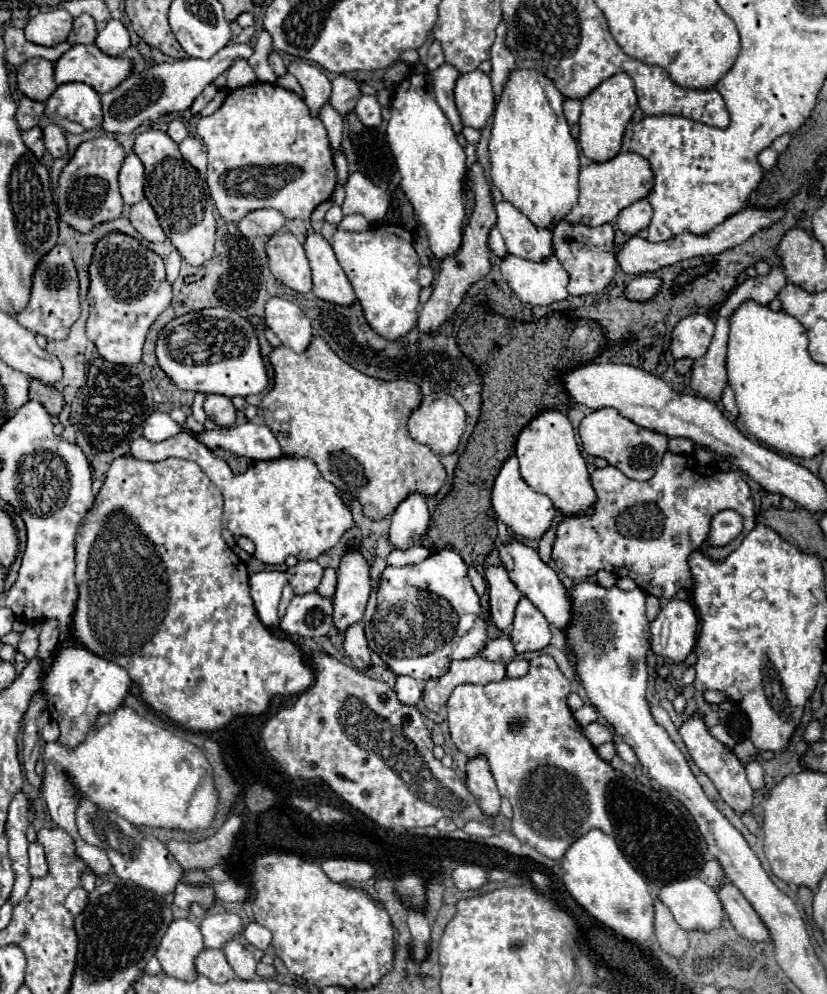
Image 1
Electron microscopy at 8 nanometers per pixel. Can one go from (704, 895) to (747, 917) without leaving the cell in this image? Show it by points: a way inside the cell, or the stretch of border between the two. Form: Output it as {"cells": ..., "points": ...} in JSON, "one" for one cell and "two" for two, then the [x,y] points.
{"cells":"two","points":[[717,890],[720,901],[724,906],[726,921]]}

